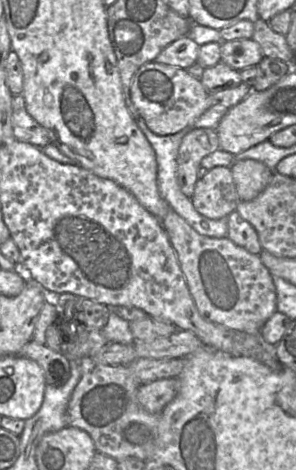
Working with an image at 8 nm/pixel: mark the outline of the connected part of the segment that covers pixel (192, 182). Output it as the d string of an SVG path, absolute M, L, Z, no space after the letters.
M195 129L183 138L177 154L176 175L182 193L188 198L194 193L202 159L219 148L219 139L214 129Z

